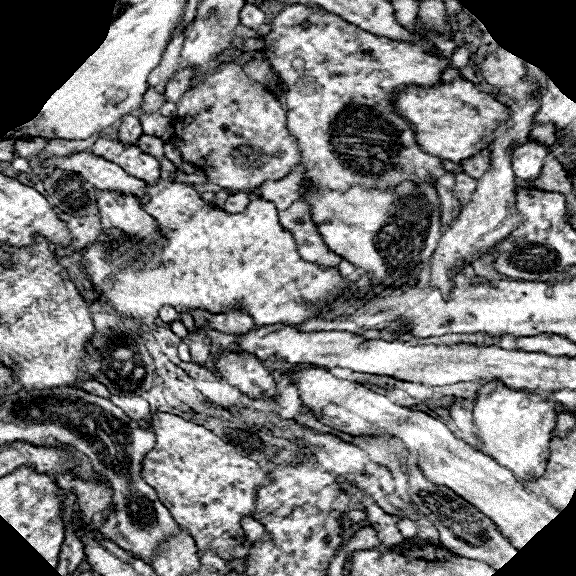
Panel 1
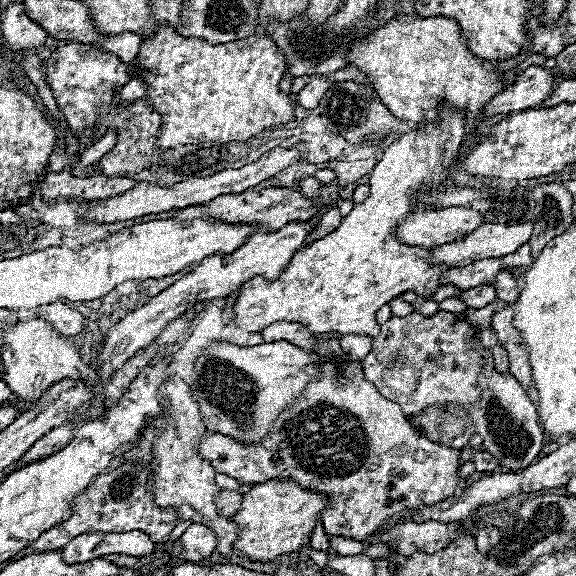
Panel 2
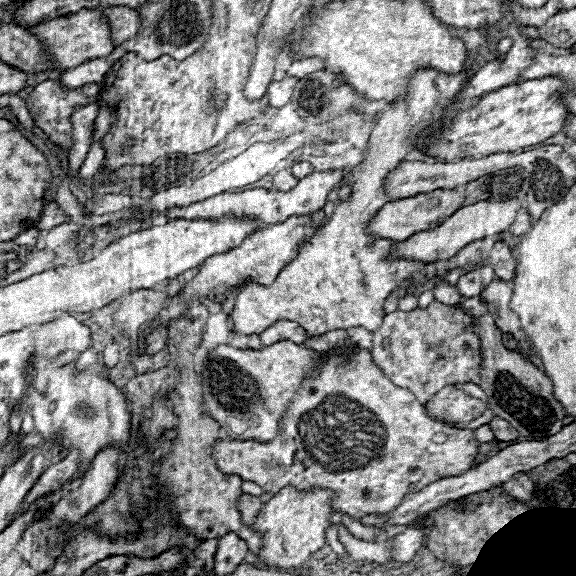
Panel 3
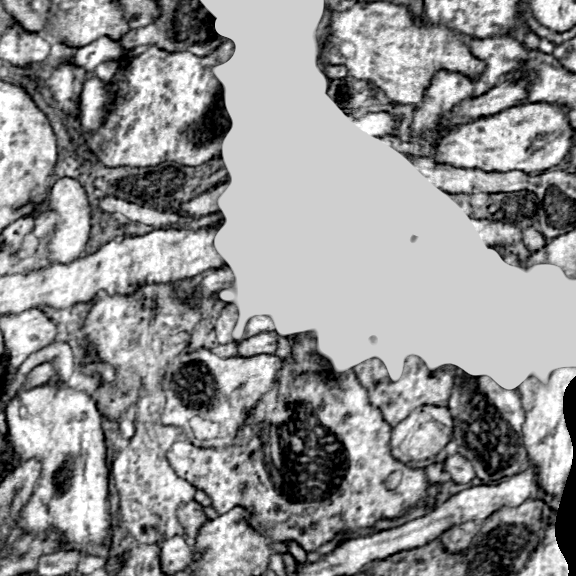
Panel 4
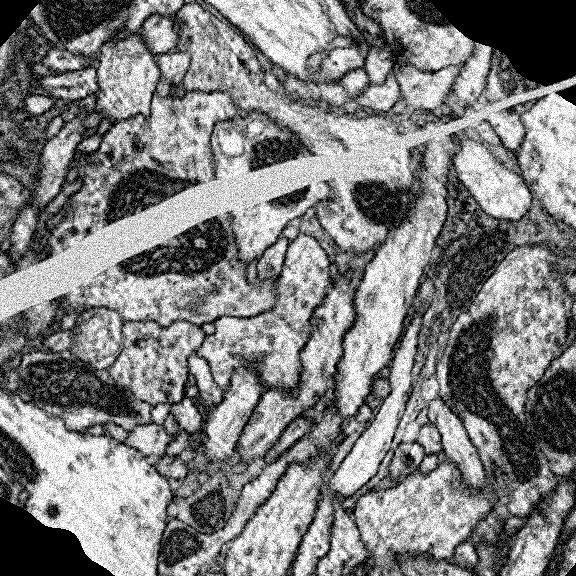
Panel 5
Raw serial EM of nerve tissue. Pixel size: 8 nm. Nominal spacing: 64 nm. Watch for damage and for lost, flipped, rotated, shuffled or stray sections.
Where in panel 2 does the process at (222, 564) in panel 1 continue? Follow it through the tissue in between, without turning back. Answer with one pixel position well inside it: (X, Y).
(63, 18)

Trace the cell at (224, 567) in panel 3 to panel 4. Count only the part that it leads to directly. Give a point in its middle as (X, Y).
(176, 554)

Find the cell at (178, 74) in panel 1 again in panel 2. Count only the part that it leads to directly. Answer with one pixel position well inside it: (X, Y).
(501, 357)

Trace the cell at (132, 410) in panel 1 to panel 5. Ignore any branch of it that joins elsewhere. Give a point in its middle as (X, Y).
(431, 441)

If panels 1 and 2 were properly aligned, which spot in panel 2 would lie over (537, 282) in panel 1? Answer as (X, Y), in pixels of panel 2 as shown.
(108, 470)

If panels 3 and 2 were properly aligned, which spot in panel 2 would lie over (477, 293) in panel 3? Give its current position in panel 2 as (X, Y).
(477, 307)

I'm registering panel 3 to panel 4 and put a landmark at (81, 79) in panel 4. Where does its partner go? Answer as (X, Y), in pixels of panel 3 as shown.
(67, 102)

